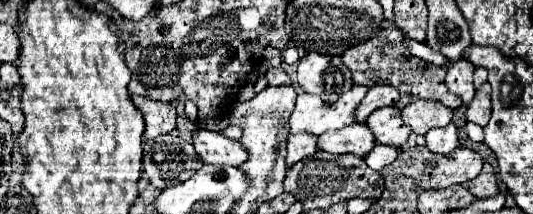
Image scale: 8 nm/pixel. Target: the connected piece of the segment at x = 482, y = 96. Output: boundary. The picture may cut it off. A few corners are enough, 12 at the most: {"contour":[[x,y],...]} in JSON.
{"contour":[[479,86],[465,118],[485,126],[491,116],[491,86]]}

